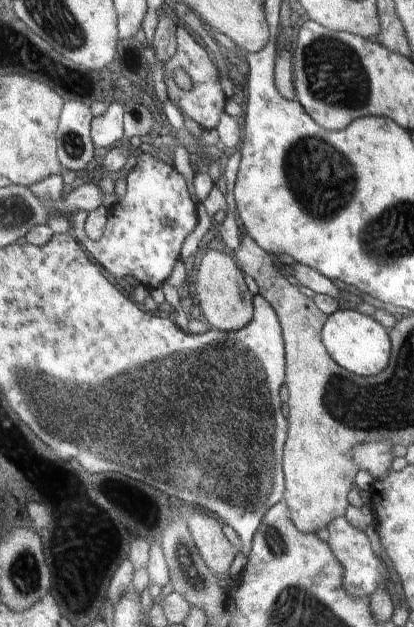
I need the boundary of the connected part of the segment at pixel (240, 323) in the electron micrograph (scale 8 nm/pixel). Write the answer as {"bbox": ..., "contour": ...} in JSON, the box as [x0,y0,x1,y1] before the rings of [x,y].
{"bbox":[197,250,255,332],"contour":[[[218,250],[203,253],[197,274],[197,298],[212,328],[232,332],[246,328],[255,319],[255,296],[248,288],[246,273],[232,256]]]}

